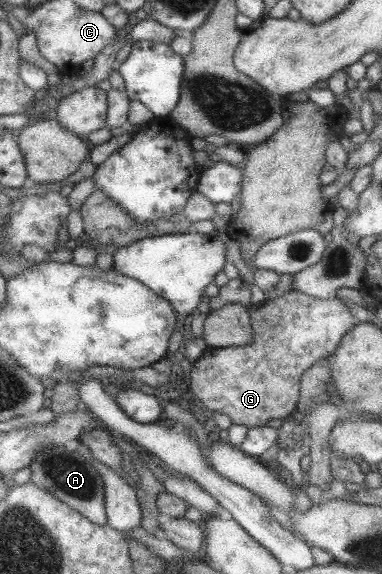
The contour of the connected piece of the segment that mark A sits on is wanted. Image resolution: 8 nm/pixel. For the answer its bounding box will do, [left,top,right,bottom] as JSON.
[29,446,107,526]

